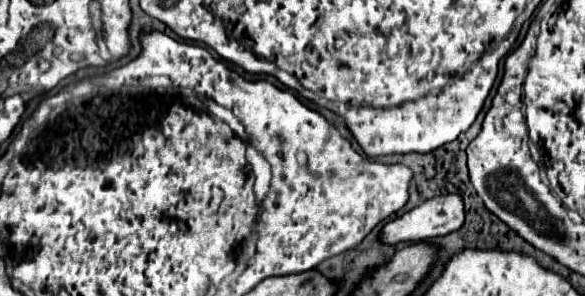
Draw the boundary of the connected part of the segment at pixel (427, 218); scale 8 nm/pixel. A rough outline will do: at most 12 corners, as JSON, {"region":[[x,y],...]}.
{"region":[[459,194],[435,196],[383,228],[387,244],[421,242],[465,224]]}

